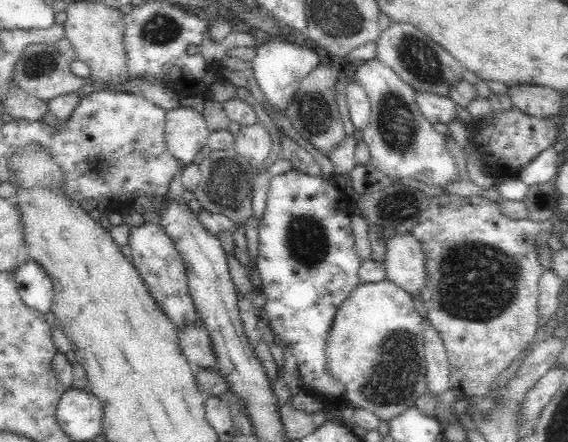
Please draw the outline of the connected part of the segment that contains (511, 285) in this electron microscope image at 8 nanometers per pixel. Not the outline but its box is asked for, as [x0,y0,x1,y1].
[412,192,550,399]

